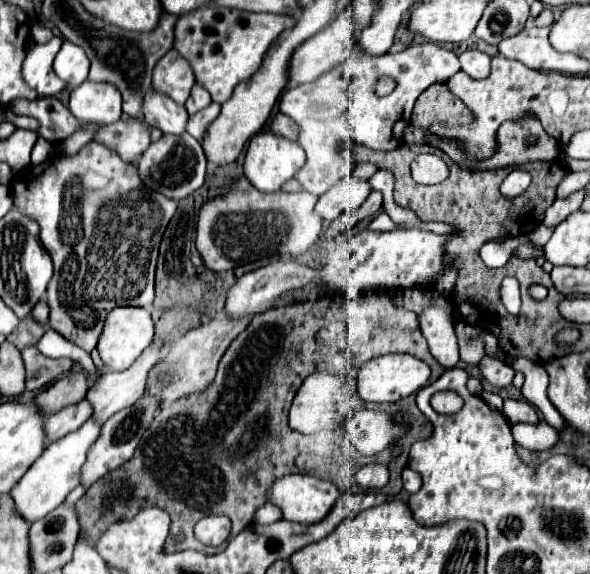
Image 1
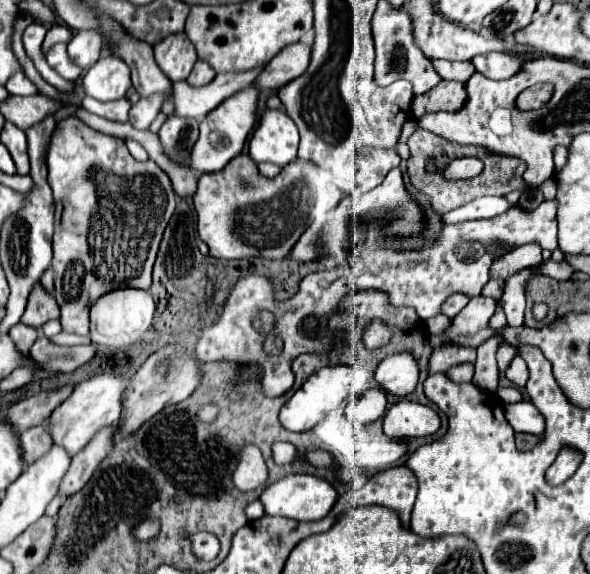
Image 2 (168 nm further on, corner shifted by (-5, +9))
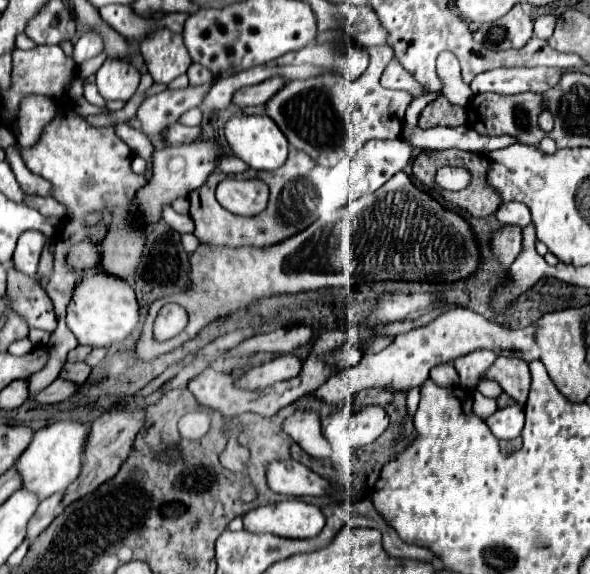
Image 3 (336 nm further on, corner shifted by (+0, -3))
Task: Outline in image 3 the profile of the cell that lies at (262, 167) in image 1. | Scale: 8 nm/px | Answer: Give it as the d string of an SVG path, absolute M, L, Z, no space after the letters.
M267 114L229 118L229 122L225 124L225 140L229 142L233 154L255 170L277 170L287 160L289 142Z

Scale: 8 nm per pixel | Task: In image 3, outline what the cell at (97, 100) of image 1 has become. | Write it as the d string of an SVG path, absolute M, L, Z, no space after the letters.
M105 60L95 76L95 84L105 100L123 102L135 94L141 80L141 74L133 64L119 64L119 60Z

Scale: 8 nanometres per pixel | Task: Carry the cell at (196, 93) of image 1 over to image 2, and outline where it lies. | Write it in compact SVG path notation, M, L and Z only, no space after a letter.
M198 60L196 66L194 66L194 70L192 70L192 74L188 76L188 84L194 86L194 88L198 88L198 86L204 86L210 80L214 80L214 76L216 76L216 72L206 62Z

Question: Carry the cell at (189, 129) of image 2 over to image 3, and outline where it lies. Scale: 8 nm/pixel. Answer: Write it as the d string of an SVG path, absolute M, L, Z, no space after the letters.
M175 122L167 130L167 142L169 144L183 144L183 142L195 142L201 136L201 126L185 126L181 122Z

